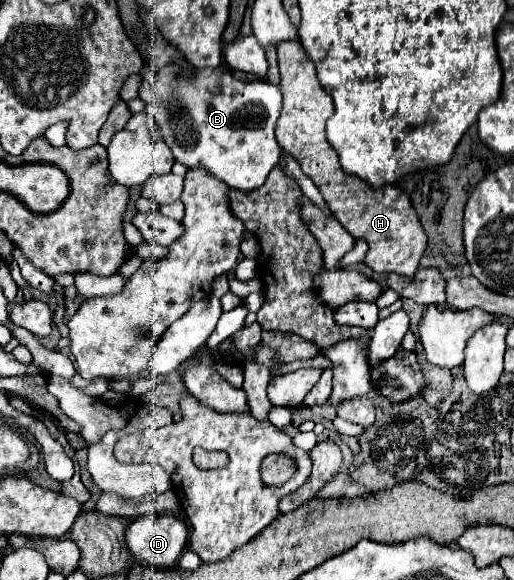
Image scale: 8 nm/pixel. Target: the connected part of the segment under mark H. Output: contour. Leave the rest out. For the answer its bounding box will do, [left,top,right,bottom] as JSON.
[276,40,428,276]

